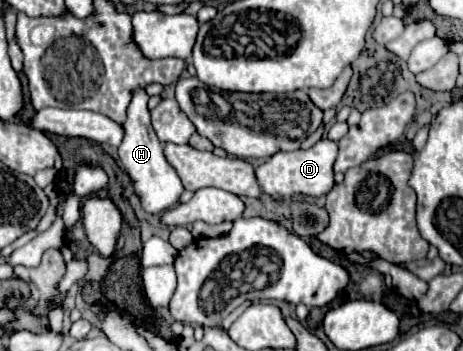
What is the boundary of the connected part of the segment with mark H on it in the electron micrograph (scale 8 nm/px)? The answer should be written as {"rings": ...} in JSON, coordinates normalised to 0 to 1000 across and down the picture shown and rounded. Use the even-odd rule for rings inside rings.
{"rings":[[[298,254],[285,276],[285,299],[276,305],[276,345],[263,356],[268,362],[268,396],[255,419],[255,447],[263,481],[281,499],[289,521],[289,544],[298,567],[307,573],[307,590],[324,607],[350,607],[384,578],[384,561],[393,550],[393,521],[380,499],[380,487],[367,476],[350,436],[350,407],[341,402],[328,356],[324,356],[324,316],[315,305],[320,271],[315,259]]]}

